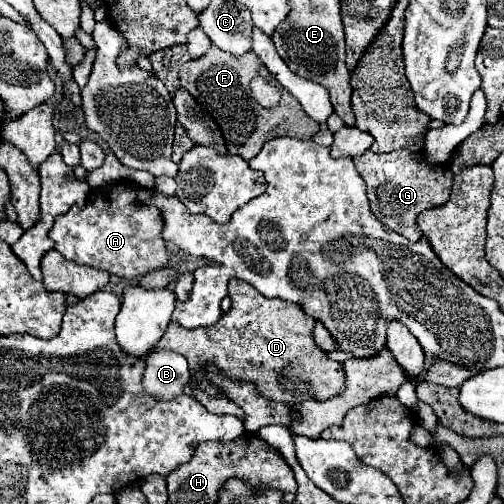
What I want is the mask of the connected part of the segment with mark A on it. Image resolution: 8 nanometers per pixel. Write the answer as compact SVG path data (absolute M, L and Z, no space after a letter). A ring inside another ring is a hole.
M117 180L103 188L93 188L83 208L73 206L67 214L57 216L53 228L49 230L49 238L55 242L55 250L59 250L67 260L99 268L121 278L137 278L151 270L159 270L167 266L167 250L161 238L161 230L163 230L163 220L159 210L155 206L137 206L133 184L127 180Z

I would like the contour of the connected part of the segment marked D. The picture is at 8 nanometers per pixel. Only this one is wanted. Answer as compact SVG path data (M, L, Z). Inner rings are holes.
M237 278L229 280L229 298L231 310L225 312L217 324L185 330L183 326L177 326L177 322L171 322L163 338L155 346L155 350L165 348L179 352L181 356L187 358L191 374L195 376L197 390L215 398L225 396L223 390L219 390L209 382L207 366L215 366L217 374L221 374L223 378L239 382L247 380L255 384L255 388L263 394L263 398L277 400L283 404L297 404L307 398L329 400L341 394L341 390L345 390L343 364L331 360L327 352L313 342L315 318L309 318L309 314L305 314L301 306L285 300L265 298L253 286ZM279 372L281 376L289 376L291 380L309 384L309 392L301 394L285 390L279 384Z

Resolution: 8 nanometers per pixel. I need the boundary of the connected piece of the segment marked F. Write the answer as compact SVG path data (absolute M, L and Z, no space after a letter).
M211 46L207 54L203 54L197 60L189 60L189 62L181 64L181 68L179 68L181 86L191 96L195 96L197 102L203 104L209 110L209 114L215 118L215 122L219 124L219 128L227 140L229 154L237 154L245 160L251 160L261 150L261 146L271 138L289 136L289 138L297 138L297 140L311 140L319 132L320 125L315 120L311 120L301 108L301 104L297 102L297 98L293 98L281 86L279 86L281 102L275 108L261 108L251 98L249 80L253 76L263 76L269 82L273 82L275 86L279 86L277 80L269 74L269 70L261 64L261 60L253 52L247 52L241 58L237 58L233 54L225 54L217 46Z

